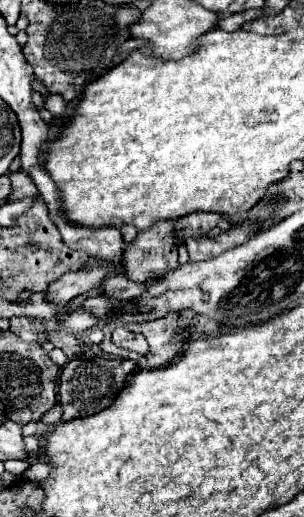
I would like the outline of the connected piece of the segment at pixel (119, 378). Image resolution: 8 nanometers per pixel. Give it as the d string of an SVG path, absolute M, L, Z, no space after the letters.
M74 358L70 360L62 374L60 374L60 404L62 404L62 420L74 420L74 418L86 418L92 416L104 408L108 408L118 392L124 388L128 374L134 370L132 360L106 360L106 358Z

